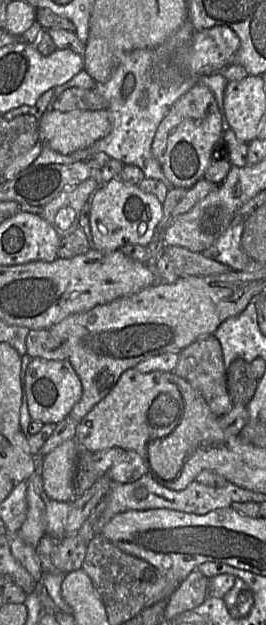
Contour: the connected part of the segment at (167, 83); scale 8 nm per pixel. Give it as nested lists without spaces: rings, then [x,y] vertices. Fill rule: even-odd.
[[[163,43],[155,48],[136,49],[124,55],[108,80],[103,83],[96,83],[93,87],[107,101],[106,110],[111,122],[110,133],[87,148],[66,155],[53,150],[49,146],[43,146],[41,154],[31,165],[68,164],[84,161],[96,152],[104,152],[110,158],[139,167],[145,177],[160,180],[170,188],[162,167],[151,150],[158,126],[171,106],[198,82],[206,85],[212,91],[220,115],[225,114],[223,100],[228,83],[221,72],[201,76],[186,75],[179,69],[177,57],[174,58],[177,51],[176,46],[169,51],[169,44]],[[141,96],[146,97],[144,106],[138,104]]]

